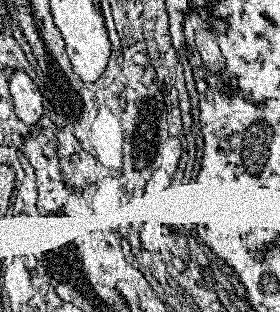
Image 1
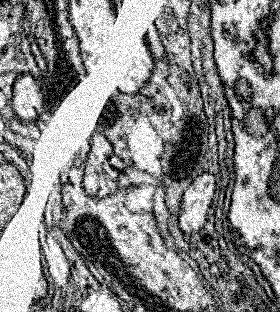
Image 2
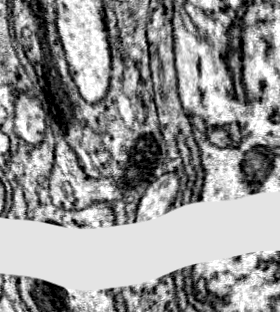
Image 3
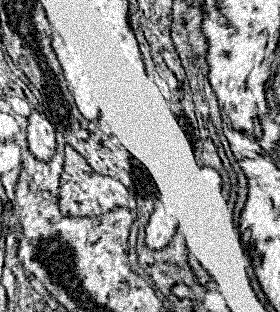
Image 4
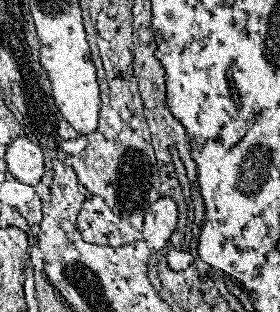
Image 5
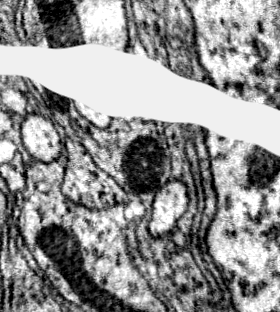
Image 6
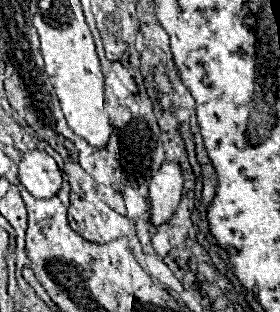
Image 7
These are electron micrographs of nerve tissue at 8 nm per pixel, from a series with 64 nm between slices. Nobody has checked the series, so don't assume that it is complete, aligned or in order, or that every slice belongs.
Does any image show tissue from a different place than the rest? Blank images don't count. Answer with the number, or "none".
none

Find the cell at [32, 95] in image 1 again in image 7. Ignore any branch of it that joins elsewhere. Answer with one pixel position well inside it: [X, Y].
[39, 172]

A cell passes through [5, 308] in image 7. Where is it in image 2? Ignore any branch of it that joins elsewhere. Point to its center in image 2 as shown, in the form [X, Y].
[0, 196]

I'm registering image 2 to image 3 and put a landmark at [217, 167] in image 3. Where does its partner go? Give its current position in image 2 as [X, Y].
[251, 163]

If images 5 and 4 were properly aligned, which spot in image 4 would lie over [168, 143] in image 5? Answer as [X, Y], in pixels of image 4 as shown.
[208, 116]

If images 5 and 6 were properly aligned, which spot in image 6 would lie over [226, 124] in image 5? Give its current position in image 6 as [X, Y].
[246, 81]

